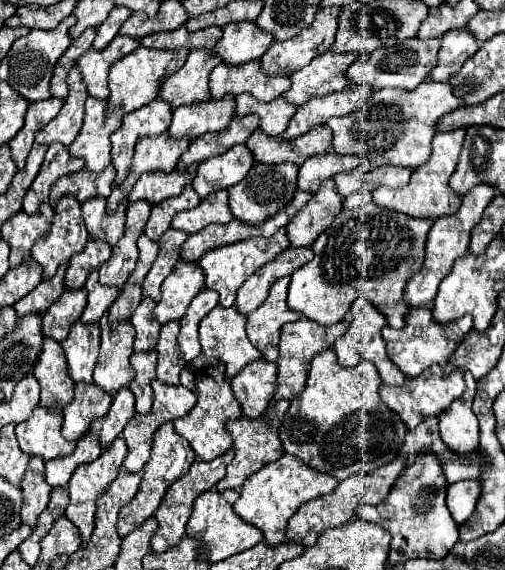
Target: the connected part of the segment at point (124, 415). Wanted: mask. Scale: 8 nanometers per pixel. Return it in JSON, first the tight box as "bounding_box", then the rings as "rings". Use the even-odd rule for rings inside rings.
{"bounding_box":[91,387,135,447],"rings":[[[123,387],[115,395],[109,413],[103,419],[97,419],[91,423],[91,431],[99,435],[103,447],[109,447],[113,439],[121,435],[121,431],[125,429],[125,425],[133,415],[135,415],[135,397],[129,391],[129,387]]]}

